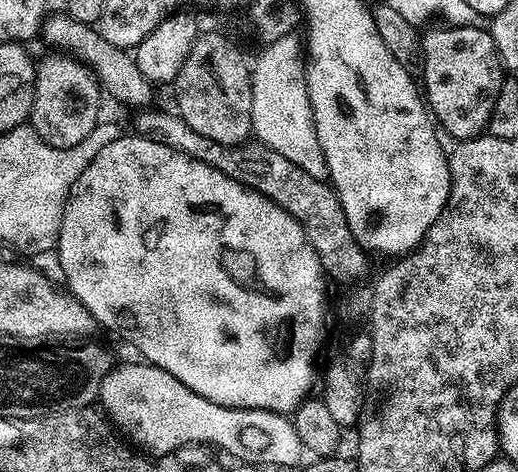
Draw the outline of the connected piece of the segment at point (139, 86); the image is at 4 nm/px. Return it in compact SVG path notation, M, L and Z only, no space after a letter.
M61 19L61 47L60 50L69 55L74 55L76 59L82 59L88 67L95 73L100 88L111 99L116 99L119 103L124 103L127 107L141 107L147 109L152 106L151 98L154 97L156 88L137 69L137 61L130 50L109 45L105 37L101 37L98 30L92 24L82 23L76 19Z

